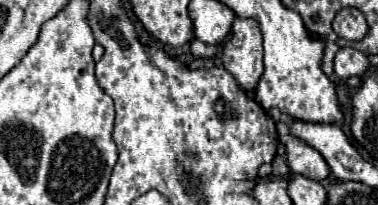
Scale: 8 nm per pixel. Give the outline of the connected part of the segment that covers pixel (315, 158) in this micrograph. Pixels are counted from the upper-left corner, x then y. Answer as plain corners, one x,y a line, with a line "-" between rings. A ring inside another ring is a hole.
284,119
278,123
278,135
280,141
286,145
286,163
292,173
304,175
314,181
322,181
330,175
330,169
322,159
322,155
312,147
308,147
306,143
292,137
288,131
288,123

